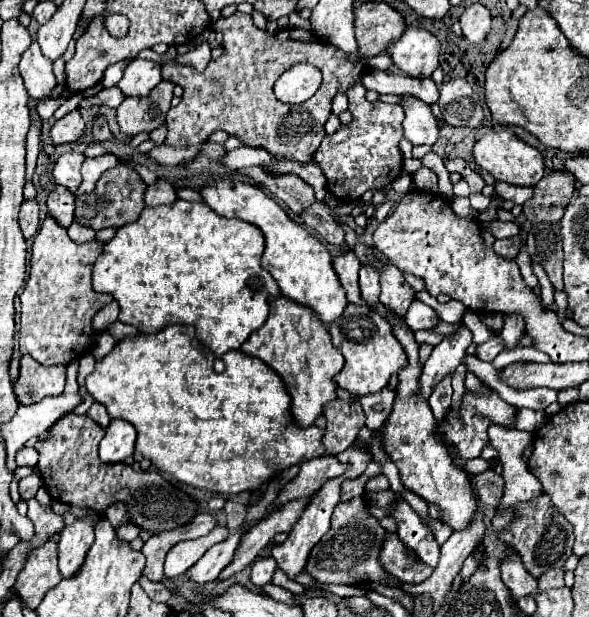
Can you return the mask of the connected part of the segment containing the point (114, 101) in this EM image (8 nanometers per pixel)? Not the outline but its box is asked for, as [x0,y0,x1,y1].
[80,88,124,108]

